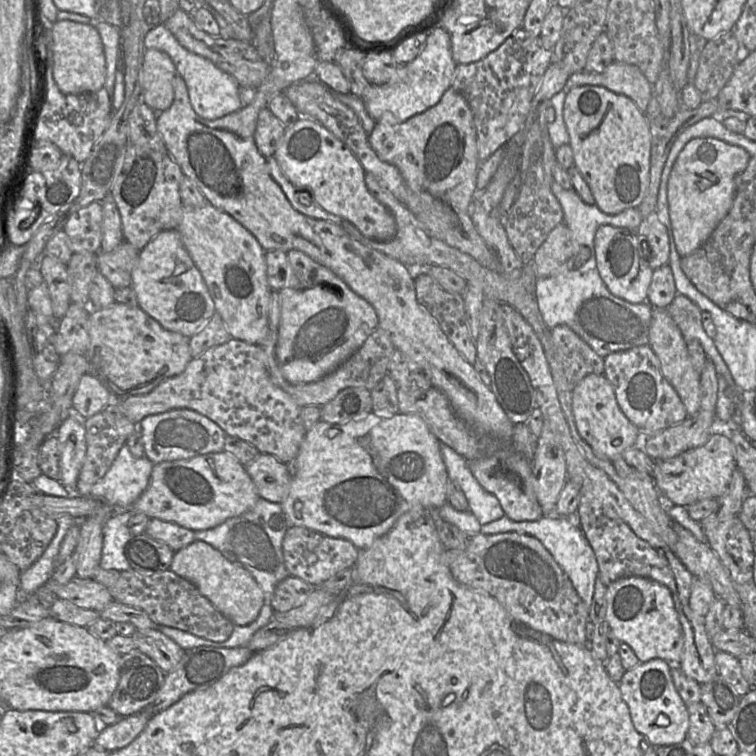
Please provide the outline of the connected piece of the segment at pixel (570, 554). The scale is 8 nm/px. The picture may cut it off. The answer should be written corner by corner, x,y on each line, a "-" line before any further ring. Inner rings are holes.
506,515
481,525
480,533
485,535
504,532
516,532
527,534
537,538
544,547
551,553
555,561
570,578
573,587
582,601
590,606
594,596
595,584
599,575
599,568
595,553
585,537
582,529
572,517
543,516
535,521
513,521

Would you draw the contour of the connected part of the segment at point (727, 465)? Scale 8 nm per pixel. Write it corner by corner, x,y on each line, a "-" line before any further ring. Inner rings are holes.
712,434
702,446
676,457
655,461
653,477
656,486
668,505
688,507
706,498
719,498
725,493
736,466
735,447
723,434

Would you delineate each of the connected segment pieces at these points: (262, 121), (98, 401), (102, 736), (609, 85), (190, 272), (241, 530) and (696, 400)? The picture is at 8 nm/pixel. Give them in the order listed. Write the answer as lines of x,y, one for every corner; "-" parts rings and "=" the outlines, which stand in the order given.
268,107
263,108
258,115
254,140
259,152
265,156
273,156
281,144
285,126
=
89,373
84,374
72,398
72,412
82,420
102,411
112,401
108,390
=
142,710
137,714
121,717
113,725
101,726
93,746
109,752
124,748
140,735
151,717
149,710
=
615,60
602,72
582,70
571,74
562,91
568,92
572,88
588,85
602,86
616,94
628,97
643,113
653,96
653,85
637,66
=
177,229
164,230
140,251
131,274
138,307
164,329
190,338
216,312
203,277
183,245
=
260,497
256,504
243,514
229,518
214,528
195,531
194,534
196,540
212,545
226,559
247,569
263,590
266,602
269,602
276,585
290,575
284,562
282,548
288,527
281,504
=
653,308
652,310
648,344
659,360
662,375
677,392
688,416
696,415
701,404
701,374
692,365
688,354
688,346
680,329
664,308

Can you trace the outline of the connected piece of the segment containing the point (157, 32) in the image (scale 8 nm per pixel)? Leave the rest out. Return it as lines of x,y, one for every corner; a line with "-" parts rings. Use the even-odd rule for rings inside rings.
165,23
149,30
144,38
146,49
158,49
170,56
176,67
176,75
180,75
187,86
190,103
203,119
215,120
242,107
239,95
240,85
227,72
217,67
210,59
198,55
182,46
167,28

